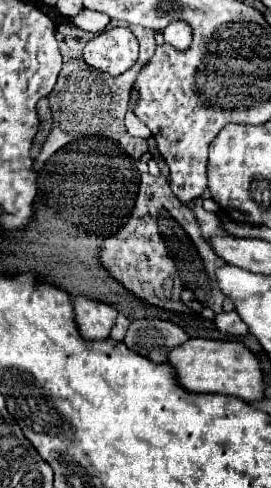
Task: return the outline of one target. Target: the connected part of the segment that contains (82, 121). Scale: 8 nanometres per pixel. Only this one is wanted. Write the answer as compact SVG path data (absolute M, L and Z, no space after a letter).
M60 23L56 27L56 41L58 41L58 49L62 53L62 71L58 75L58 81L56 81L52 93L48 95L50 111L52 111L52 131L50 131L46 143L42 145L40 155L34 159L34 171L40 171L44 161L50 155L54 155L60 147L64 147L66 143L76 141L80 137L88 137L88 135L102 135L102 137L114 139L122 147L122 151L132 159L140 159L140 155L144 151L148 151L146 141L130 137L124 127L124 115L128 111L130 89L136 79L136 69L126 71L122 77L110 77L106 73L100 73L100 71L94 71L92 67L88 67L82 59L82 49L86 47L86 43L92 37L94 37L94 33L82 31L74 25Z

